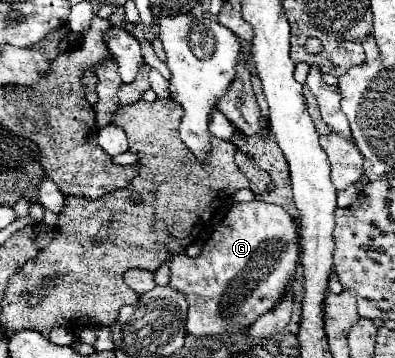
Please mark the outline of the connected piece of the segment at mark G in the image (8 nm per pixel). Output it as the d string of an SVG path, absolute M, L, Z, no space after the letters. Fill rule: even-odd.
M252 200L236 202L222 224L210 234L196 258L176 256L170 266L170 286L184 292L188 300L186 330L194 336L236 334L250 328L262 314L270 312L286 296L290 282L296 280L300 268L300 236L294 218L276 204Z

